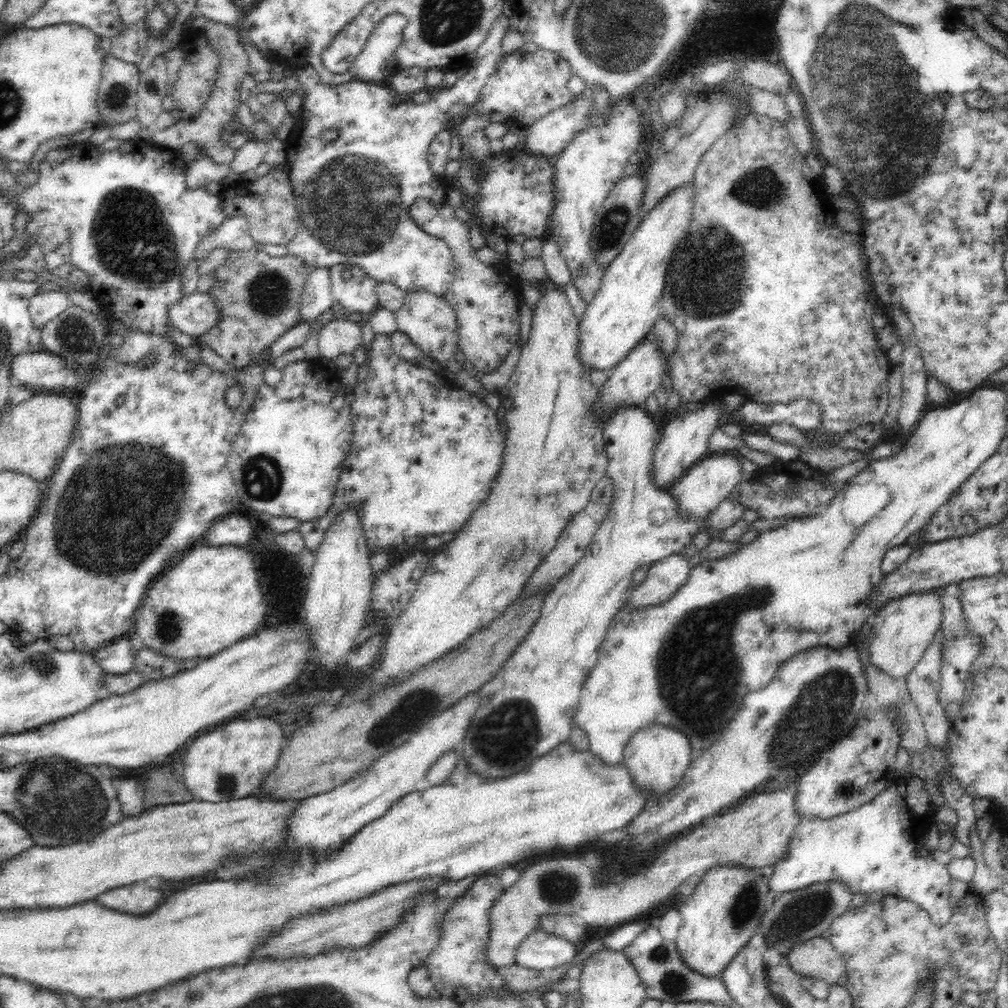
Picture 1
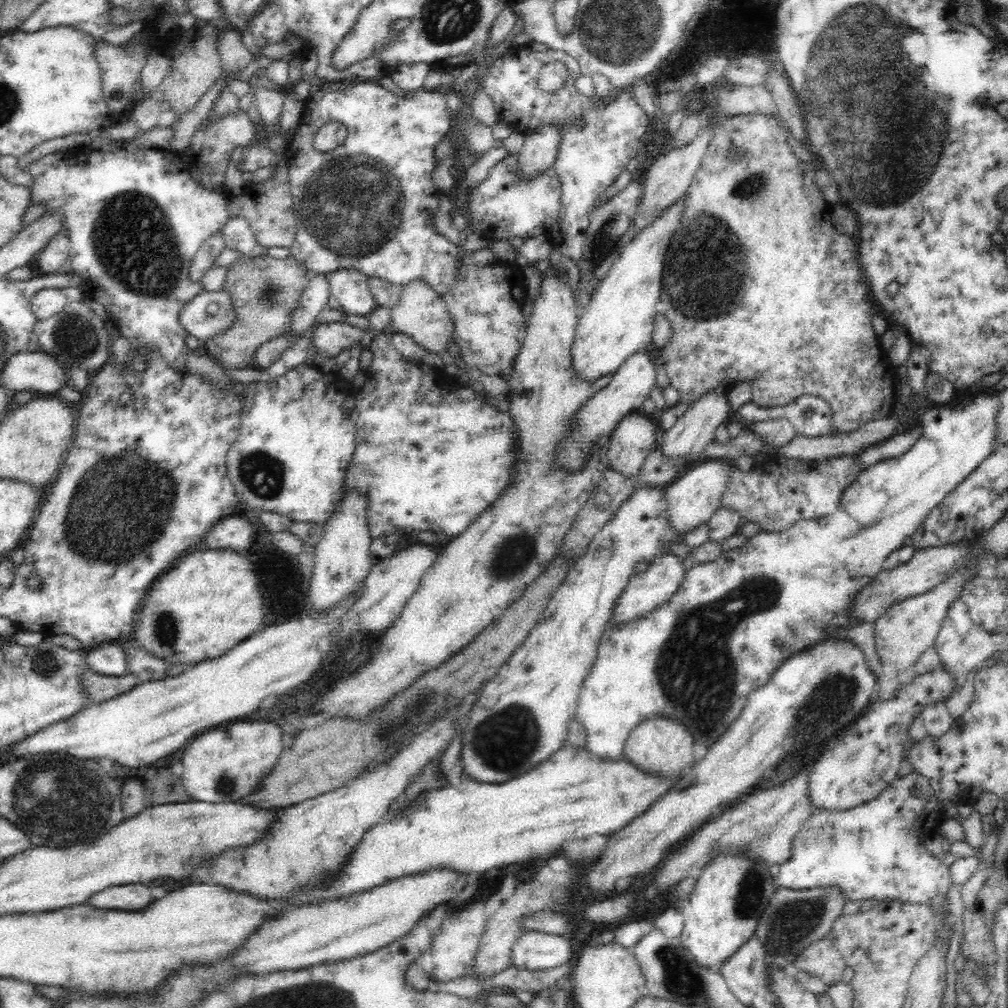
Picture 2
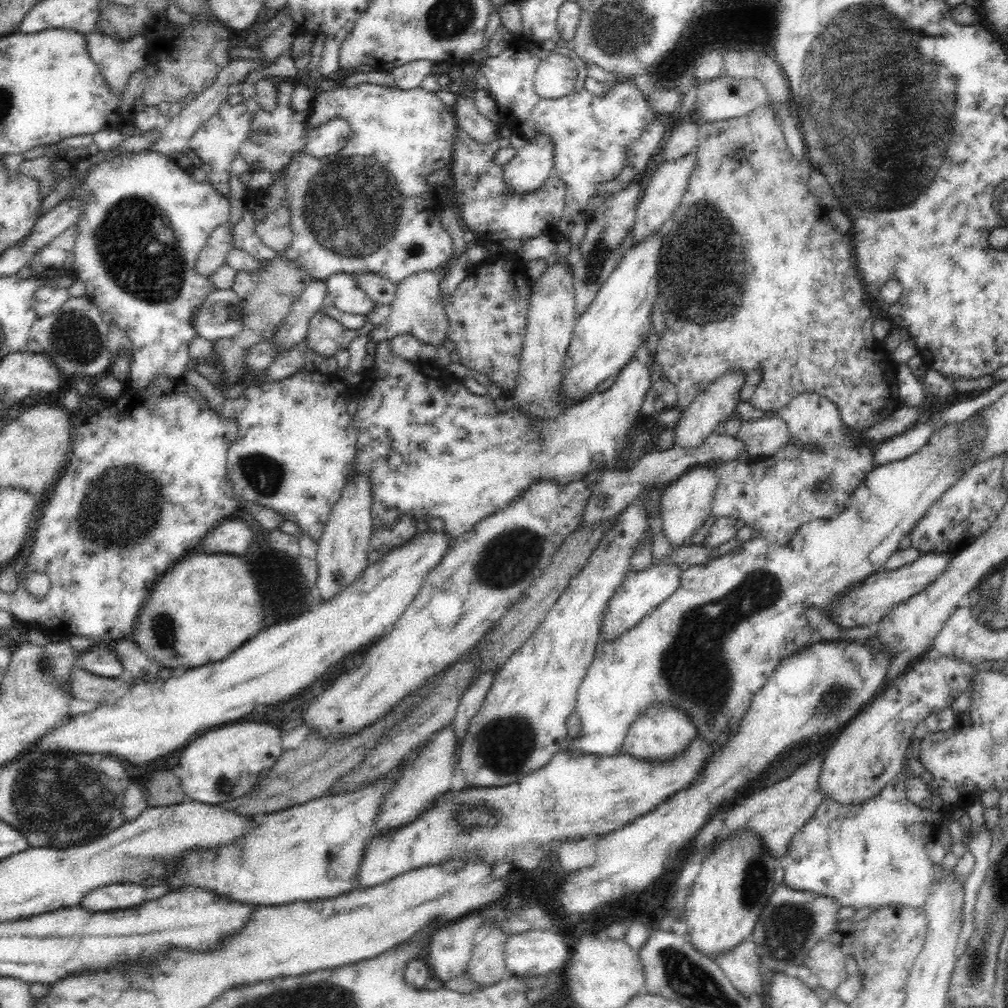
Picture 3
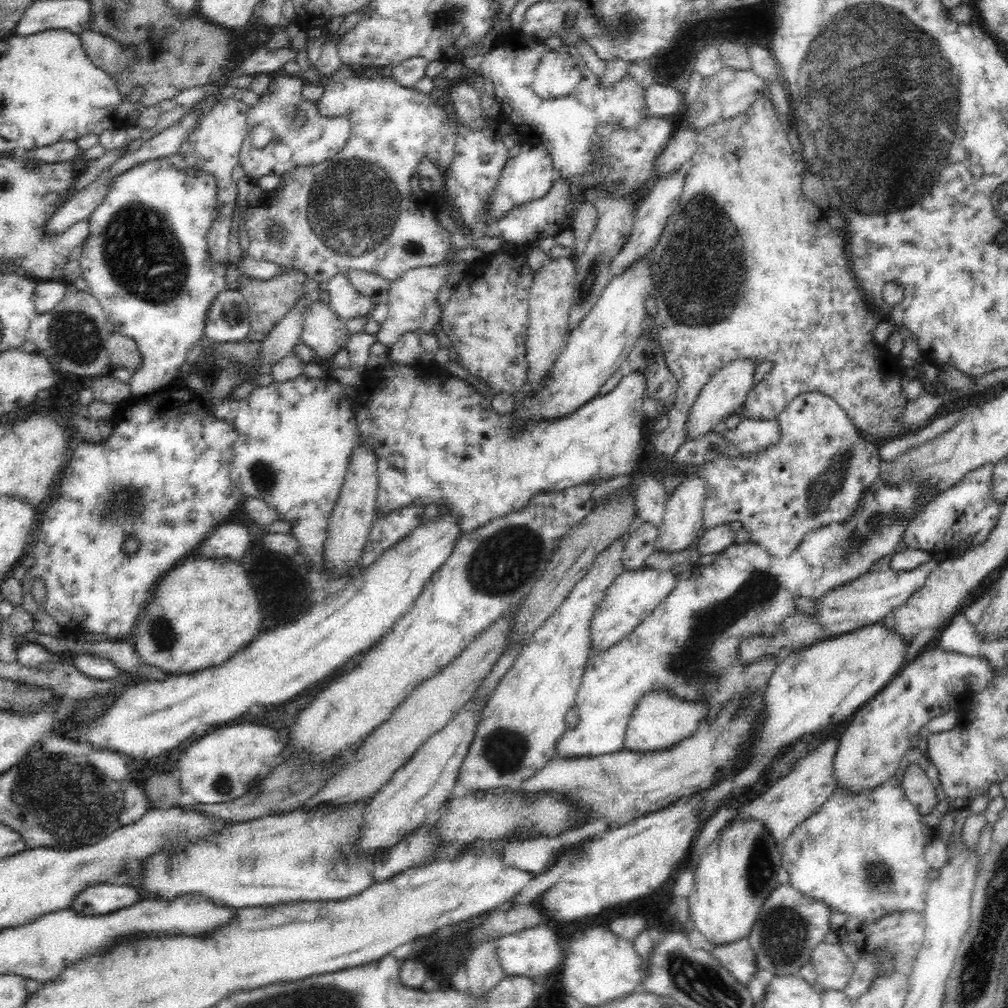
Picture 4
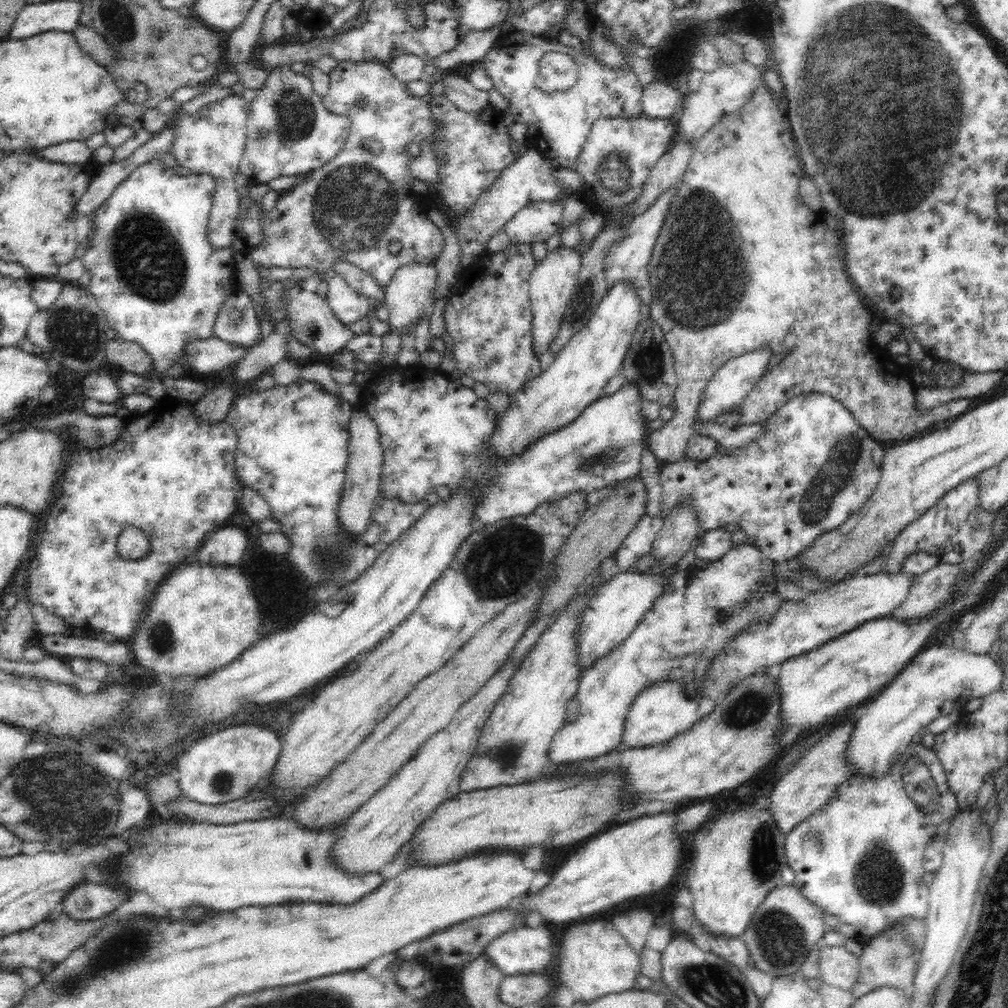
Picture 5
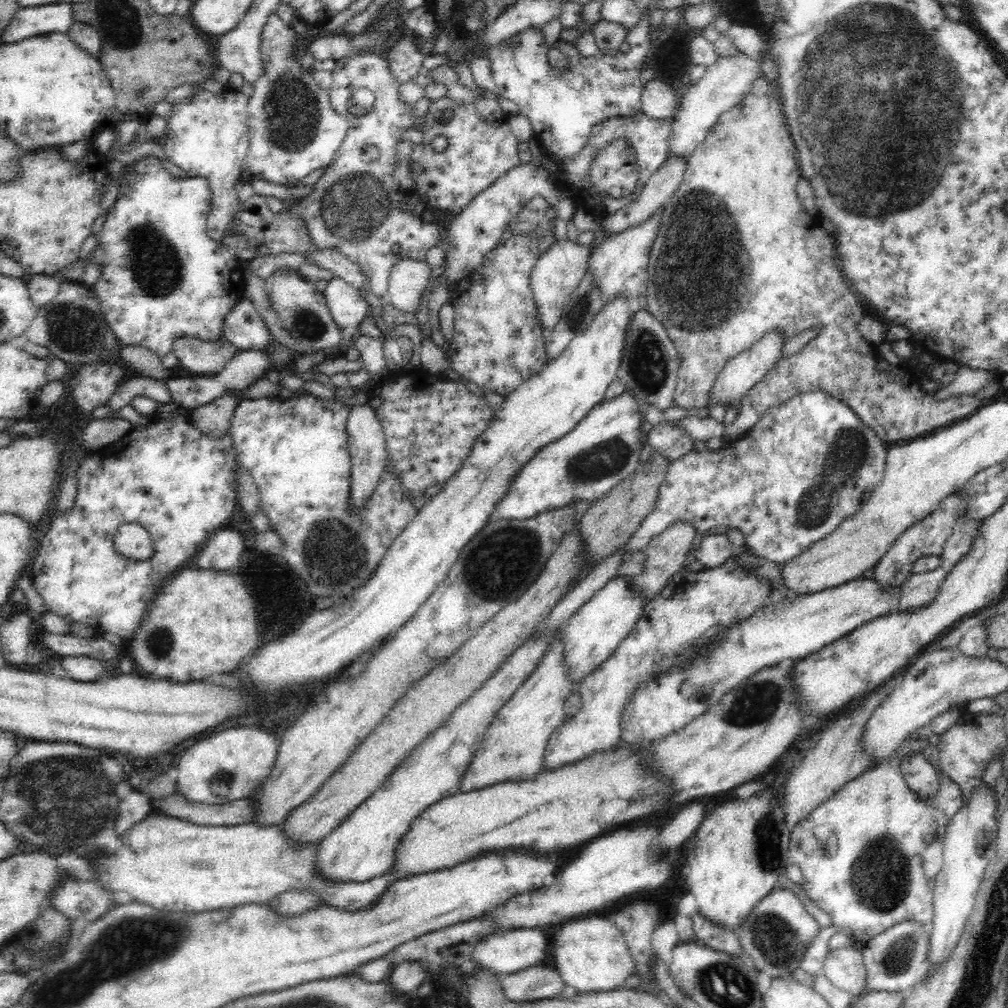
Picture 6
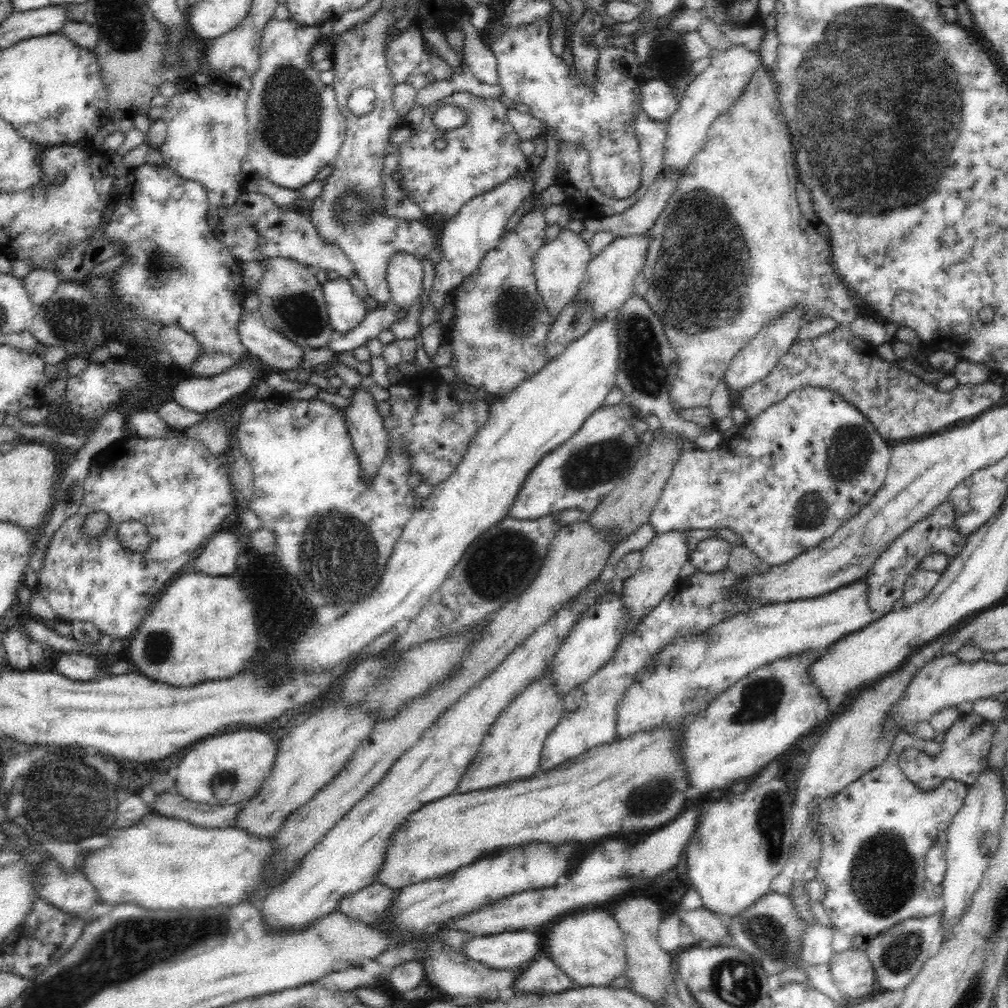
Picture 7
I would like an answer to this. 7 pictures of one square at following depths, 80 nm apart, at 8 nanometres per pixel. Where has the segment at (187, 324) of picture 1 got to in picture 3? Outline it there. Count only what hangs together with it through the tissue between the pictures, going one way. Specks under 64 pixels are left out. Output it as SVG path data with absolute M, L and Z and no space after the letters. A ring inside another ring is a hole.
M214 289L194 310L192 327L206 340L234 337L241 326L240 301L232 289Z

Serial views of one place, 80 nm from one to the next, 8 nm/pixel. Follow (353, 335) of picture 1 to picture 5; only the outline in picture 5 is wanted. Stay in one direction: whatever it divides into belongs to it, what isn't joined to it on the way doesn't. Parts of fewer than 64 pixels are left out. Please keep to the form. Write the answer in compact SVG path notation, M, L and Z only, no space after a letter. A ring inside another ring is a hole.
M294 285L287 292L285 303L287 308L286 319L291 322L293 337L312 348L320 356L330 356L342 350L354 335L348 329L348 325L336 318L327 299L322 299L317 293L309 293L302 287Z

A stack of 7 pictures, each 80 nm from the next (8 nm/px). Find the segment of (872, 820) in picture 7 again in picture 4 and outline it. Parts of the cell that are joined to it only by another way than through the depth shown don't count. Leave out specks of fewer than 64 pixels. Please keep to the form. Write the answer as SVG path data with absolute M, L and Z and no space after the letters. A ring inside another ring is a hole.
M917 747L908 749L902 756L903 766L879 787L863 793L846 793L840 787L825 800L810 818L801 822L781 846L782 868L789 874L789 883L798 892L821 900L832 912L844 912L849 917L856 916L861 924L870 924L888 912L910 910L923 912L927 899L927 890L934 874L925 861L925 849L931 841L929 828L938 827L941 818L953 810L940 787L938 770L928 761L928 757ZM906 764L918 765L936 789L936 806L930 814L920 814L907 799L902 789L902 769Z

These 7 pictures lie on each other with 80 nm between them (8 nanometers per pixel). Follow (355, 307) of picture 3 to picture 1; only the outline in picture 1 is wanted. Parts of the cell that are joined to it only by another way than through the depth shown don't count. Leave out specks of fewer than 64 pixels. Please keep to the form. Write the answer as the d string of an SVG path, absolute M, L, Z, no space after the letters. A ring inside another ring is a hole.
M334 264L329 271L333 300L341 304L348 313L368 314L379 307L379 298L375 291L378 282L358 265ZM342 270L350 270L352 277L349 280L342 279Z

